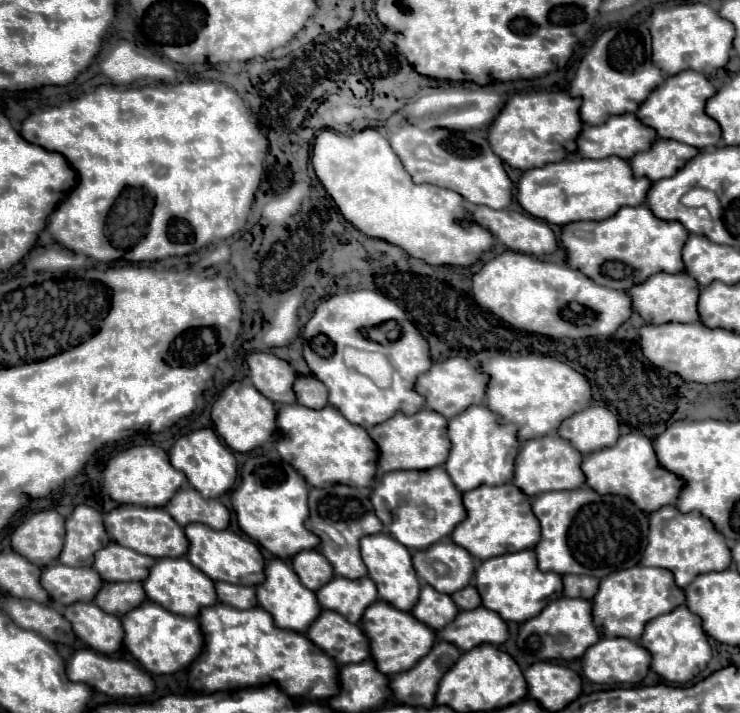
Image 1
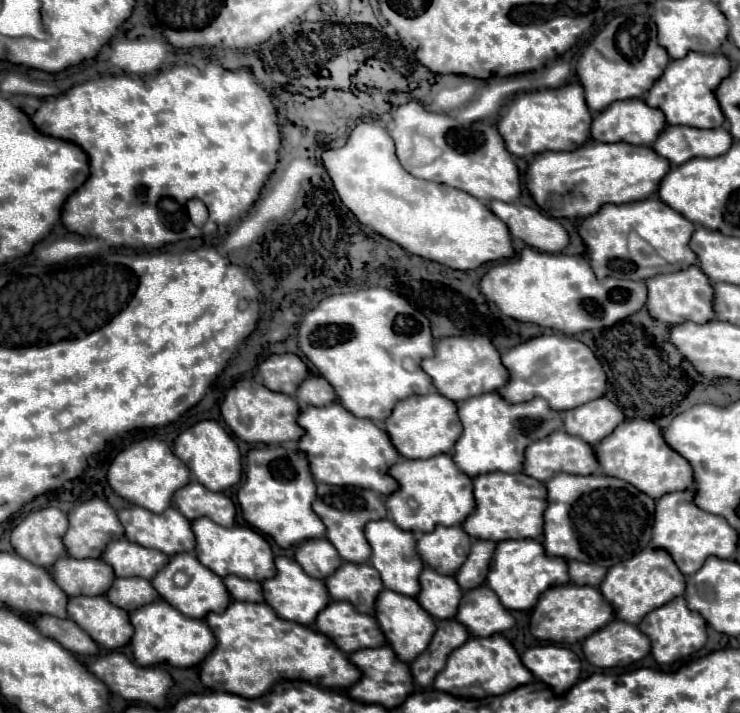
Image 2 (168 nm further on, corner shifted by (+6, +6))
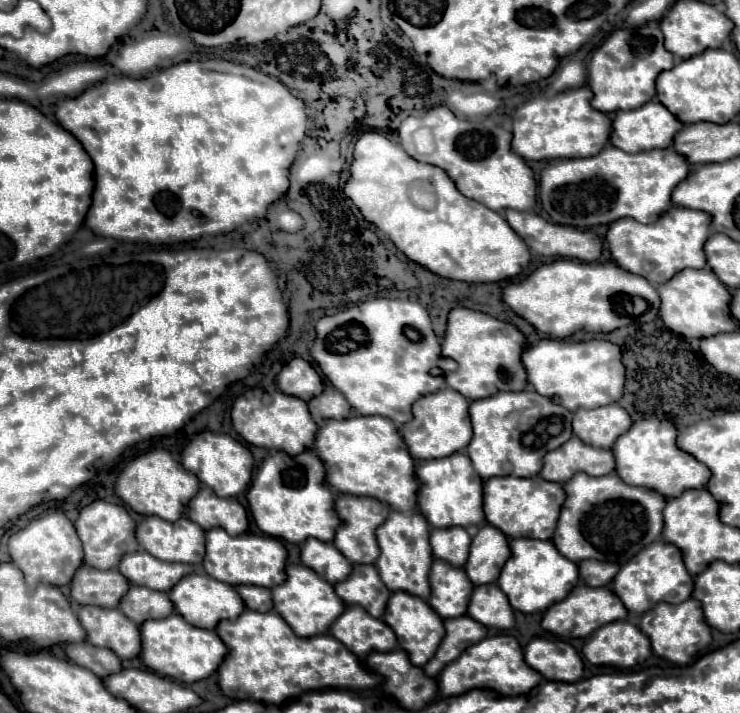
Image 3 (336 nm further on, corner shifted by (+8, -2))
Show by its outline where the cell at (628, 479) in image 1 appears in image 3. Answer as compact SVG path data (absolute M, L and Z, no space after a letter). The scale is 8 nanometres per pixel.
M648 418L648 420L634 422L632 428L624 432L612 448L614 458L616 458L618 476L626 484L652 488L664 494L666 498L676 498L684 490L690 490L690 488L704 488L712 476L710 468L698 462L692 454L680 450L676 446L676 436L678 436L678 430L674 422L670 420Z

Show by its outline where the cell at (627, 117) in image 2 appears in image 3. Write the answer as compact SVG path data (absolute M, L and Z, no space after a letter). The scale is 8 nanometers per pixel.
M650 100L642 104L636 110L620 110L612 114L612 126L614 132L610 136L610 142L618 146L624 152L642 152L642 150L654 150L654 148L670 148L674 142L676 132L684 126L662 102Z

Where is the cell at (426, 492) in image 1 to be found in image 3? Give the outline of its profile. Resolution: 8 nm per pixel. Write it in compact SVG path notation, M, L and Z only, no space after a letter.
M456 452L444 458L434 458L420 462L416 466L416 476L420 480L418 508L436 528L446 526L482 526L484 520L484 480L472 466L472 460L464 452Z

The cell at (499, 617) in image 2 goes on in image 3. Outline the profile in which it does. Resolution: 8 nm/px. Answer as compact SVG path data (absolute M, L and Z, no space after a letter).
M498 584L476 586L470 598L468 614L490 630L508 630L514 626L514 610L508 602L508 596L500 590Z

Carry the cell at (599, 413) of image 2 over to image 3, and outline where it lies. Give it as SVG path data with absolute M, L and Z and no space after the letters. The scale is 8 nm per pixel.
M608 404L592 410L578 410L574 414L574 434L586 444L598 448L612 448L616 438L632 426L632 418L618 404Z

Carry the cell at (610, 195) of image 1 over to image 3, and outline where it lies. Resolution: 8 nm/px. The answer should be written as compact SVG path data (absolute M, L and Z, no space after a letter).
M612 144L592 158L556 160L540 174L540 204L558 224L592 228L598 224L634 218L642 224L658 220L670 210L672 190L690 174L686 156L672 148L628 154Z

